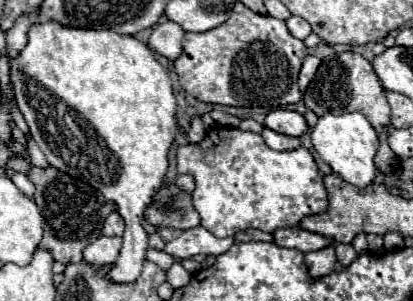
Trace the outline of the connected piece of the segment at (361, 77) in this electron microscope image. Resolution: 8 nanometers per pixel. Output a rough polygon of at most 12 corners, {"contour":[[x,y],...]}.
{"contour":[[327,56],[303,100],[317,116],[361,112],[379,134],[377,170],[393,172],[391,108],[373,66]]}

